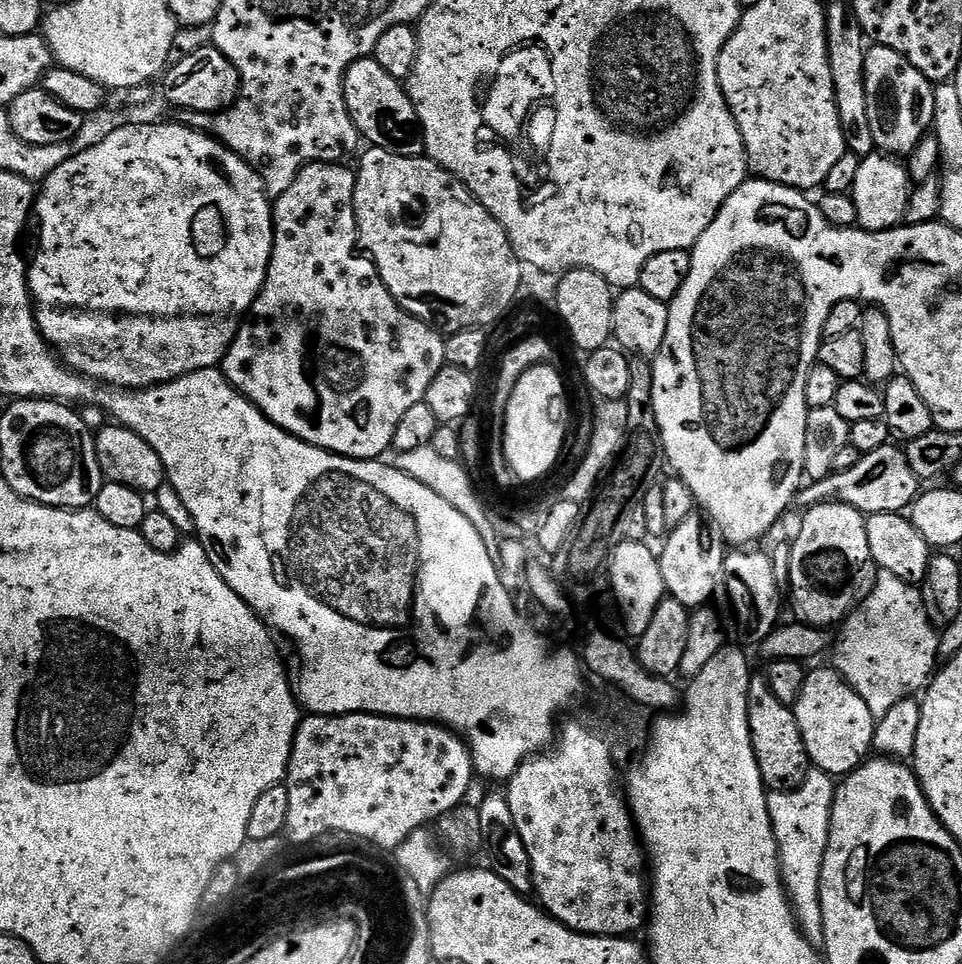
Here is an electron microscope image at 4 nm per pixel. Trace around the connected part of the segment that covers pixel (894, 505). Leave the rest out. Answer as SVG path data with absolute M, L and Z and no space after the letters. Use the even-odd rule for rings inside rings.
M889 442L878 450L863 453L858 466L852 467L851 470L832 472L822 480L801 487L798 500L799 503L804 503L805 509L812 508L816 504L845 504L854 506L854 510L868 516L873 516L887 512L903 513L911 509L921 491L922 482L914 474L914 470L910 470L904 448Z

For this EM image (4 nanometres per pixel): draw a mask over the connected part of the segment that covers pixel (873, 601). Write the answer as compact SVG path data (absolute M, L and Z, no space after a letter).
M884 572L877 579L872 593L843 621L840 630L834 645L834 667L855 690L858 698L866 702L870 714L878 722L883 720L886 714L890 714L890 710L898 706L898 702L915 697L937 671L940 655L940 632L937 625L930 622L921 589L899 580L894 574Z

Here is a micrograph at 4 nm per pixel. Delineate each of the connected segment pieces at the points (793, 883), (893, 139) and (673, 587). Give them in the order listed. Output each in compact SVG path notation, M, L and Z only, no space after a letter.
M809 770L802 786L790 792L769 792L768 809L774 826L774 838L780 851L780 874L796 913L796 923L813 946L823 945L820 875L826 846L830 838L830 818L836 797L837 781L825 774Z
M881 44L869 47L864 53L864 81L866 82L866 114L870 114L870 131L873 134L875 147L879 149L881 153L887 154L893 158L907 157L918 146L918 142L929 135L931 128L928 127L931 126L932 119L936 116L936 96L932 93L932 88L934 88L933 81L926 79L905 56L898 54L898 50L890 50Z
M693 514L682 526L671 529L664 542L664 552L659 553L659 558L667 595L690 610L705 607L726 580L726 548L719 531L703 515Z

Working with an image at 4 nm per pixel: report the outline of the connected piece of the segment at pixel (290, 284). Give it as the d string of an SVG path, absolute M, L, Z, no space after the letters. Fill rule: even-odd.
M340 162L331 164L308 164L294 178L294 182L290 186L290 190L286 190L286 194L275 197L272 206L272 233L274 234L274 242L272 243L272 257L270 258L270 266L268 273L264 279L264 289L258 294L258 298L252 304L252 308L247 314L246 319L241 323L240 329L236 331L236 337L232 339L232 345L228 348L228 353L222 361L222 371L224 377L231 382L241 394L246 397L254 407L262 413L267 420L272 421L280 427L284 432L288 432L292 436L297 436L300 440L304 440L307 444L313 444L316 448L324 448L327 452L334 452L337 456L349 456L352 460L374 460L383 457L383 452L386 453L391 449L392 439L394 438L394 430L398 430L398 422L402 422L403 416L406 415L406 410L410 410L410 406L418 406L424 403L424 395L430 390L430 382L434 382L434 374L438 374L438 370L445 367L444 359L444 342L445 337L433 325L427 324L424 320L419 320L403 308L399 302L392 297L390 290L382 282L380 271L377 270L375 264L367 255L358 253L358 233L356 231L356 207L354 206L354 194L356 193L356 172L353 169L343 168L345 165Z

